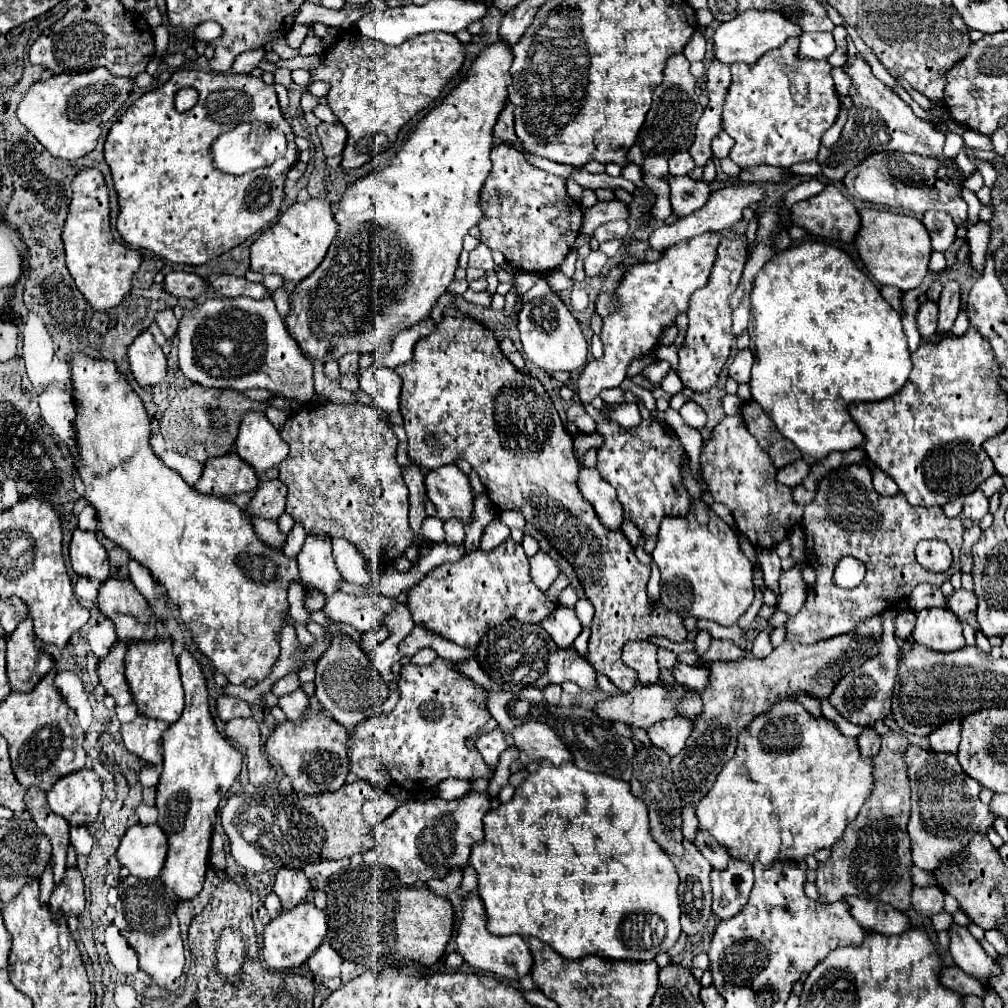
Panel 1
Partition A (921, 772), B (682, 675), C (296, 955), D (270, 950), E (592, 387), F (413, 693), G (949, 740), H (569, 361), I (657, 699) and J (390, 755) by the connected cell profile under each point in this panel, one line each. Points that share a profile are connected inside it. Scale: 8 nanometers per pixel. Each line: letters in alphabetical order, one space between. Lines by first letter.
A
B
C D
E
F J
G
H
I

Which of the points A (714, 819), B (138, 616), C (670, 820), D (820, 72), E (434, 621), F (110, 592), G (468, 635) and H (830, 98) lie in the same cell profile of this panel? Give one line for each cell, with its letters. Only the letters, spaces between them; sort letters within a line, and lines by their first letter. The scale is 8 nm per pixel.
A
B F
C
D H
E G

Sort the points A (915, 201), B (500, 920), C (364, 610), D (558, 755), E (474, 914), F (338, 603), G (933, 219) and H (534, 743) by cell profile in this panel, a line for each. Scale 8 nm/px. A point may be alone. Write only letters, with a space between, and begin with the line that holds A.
A
B
C F
D H
E
G

